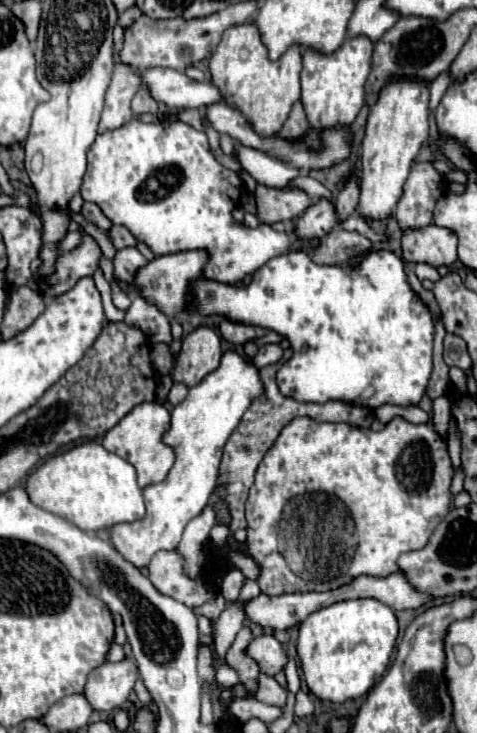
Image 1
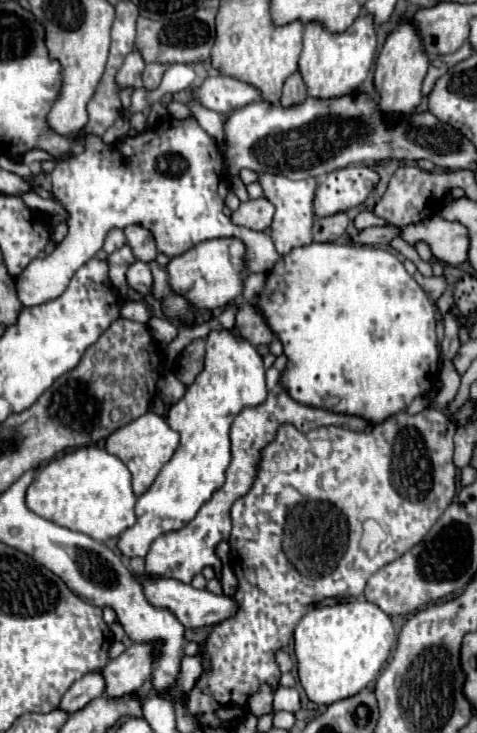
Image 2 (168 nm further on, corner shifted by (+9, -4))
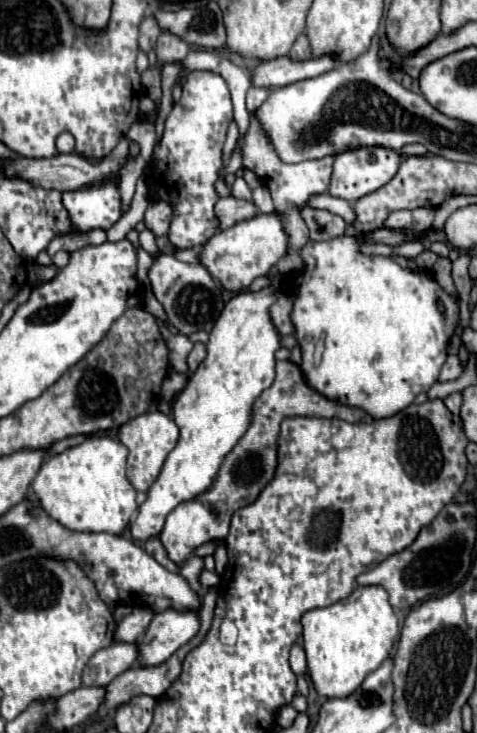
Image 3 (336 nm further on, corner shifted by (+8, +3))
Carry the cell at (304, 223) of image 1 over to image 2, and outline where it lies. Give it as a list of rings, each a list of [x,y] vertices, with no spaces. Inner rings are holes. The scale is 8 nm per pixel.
[[[354,166],[330,172],[316,190],[314,214],[318,218],[346,212],[366,200],[378,184],[378,174],[368,166]]]

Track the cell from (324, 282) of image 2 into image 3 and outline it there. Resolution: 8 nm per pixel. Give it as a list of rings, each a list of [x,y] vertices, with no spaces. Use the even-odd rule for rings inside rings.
[[[349,235],[321,243],[309,241],[301,255],[307,267],[293,281],[297,291],[291,321],[297,329],[297,341],[303,351],[301,369],[309,385],[333,401],[365,409],[375,419],[391,417],[411,405],[419,393],[427,393],[439,377],[447,359],[447,343],[459,321],[457,295],[443,291],[425,271],[403,269],[389,257],[361,255],[357,239]],[[437,299],[445,303],[447,315],[437,311]]]

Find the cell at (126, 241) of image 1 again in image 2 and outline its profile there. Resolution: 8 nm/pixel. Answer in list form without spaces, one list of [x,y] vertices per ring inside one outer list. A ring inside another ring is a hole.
[[[128,226],[128,228],[124,228],[124,236],[126,236],[126,246],[132,248],[132,254],[136,256],[136,260],[152,262],[156,258],[158,252],[154,246],[154,238],[146,228]]]

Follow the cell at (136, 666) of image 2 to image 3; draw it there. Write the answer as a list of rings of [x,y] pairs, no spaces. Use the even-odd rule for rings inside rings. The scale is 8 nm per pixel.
[[[167,609],[157,613],[139,641],[137,665],[159,665],[199,631],[199,611]]]

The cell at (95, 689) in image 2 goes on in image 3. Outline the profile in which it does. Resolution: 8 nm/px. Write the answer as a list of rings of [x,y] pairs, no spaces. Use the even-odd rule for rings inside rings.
[[[113,643],[107,649],[97,651],[83,671],[85,687],[103,687],[111,683],[119,673],[133,667],[139,659],[137,643]]]

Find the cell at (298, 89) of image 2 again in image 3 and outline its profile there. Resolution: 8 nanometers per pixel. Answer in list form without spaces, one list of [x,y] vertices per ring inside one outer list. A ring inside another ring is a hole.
[[[305,33],[299,35],[299,39],[293,43],[289,57],[295,59],[295,61],[303,61],[303,59],[311,59],[313,57],[311,55],[311,47],[309,47],[309,39],[307,39]]]

